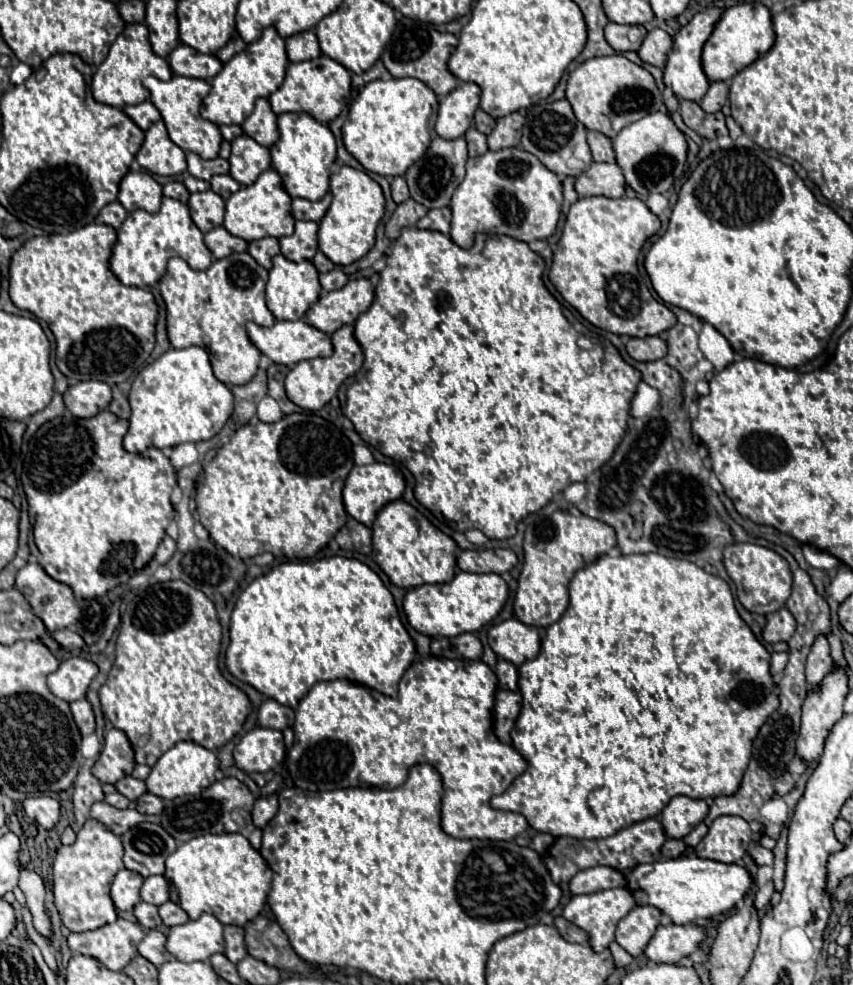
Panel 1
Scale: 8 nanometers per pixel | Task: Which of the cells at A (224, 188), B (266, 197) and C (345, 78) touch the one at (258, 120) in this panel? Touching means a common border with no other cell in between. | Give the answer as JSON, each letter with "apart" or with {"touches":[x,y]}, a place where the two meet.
{"A":"apart","B":"apart","C":{"touches":[271,107]}}

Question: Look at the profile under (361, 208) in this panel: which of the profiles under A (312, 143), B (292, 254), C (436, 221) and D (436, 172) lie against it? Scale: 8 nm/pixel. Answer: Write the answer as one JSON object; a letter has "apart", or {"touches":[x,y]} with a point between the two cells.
{"A":{"touches":[329,183]},"B":{"touches":[317,236]},"C":"apart","D":"apart"}

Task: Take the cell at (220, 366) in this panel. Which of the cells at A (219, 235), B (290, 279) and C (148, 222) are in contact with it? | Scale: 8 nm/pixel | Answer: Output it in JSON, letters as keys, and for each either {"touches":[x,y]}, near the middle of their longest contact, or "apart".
{"A":{"touches":[229,254]},"B":{"touches":[265,298]},"C":{"touches":[186,262]}}

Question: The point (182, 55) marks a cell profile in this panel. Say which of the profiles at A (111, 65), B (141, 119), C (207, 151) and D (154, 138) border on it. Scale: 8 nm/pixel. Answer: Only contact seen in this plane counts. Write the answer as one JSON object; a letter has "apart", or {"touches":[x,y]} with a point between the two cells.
{"A":{"touches":[170,66]},"B":"apart","C":{"touches":[191,78]},"D":"apart"}

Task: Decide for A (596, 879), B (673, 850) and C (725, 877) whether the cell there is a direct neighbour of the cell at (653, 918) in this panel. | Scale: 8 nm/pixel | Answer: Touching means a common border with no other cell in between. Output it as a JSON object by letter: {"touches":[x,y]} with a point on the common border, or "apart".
{"A":"apart","B":"apart","C":{"touches":[654,906]}}

